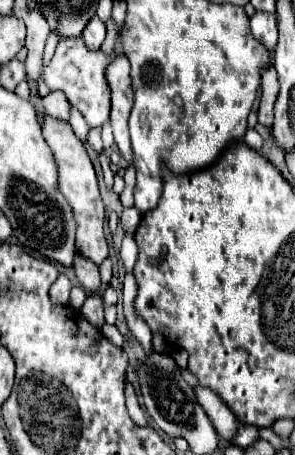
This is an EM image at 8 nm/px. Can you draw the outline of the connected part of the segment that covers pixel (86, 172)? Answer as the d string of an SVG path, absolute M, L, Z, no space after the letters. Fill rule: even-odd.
M45 118L43 122L43 138L49 144L49 148L55 154L57 160L57 170L59 170L59 190L67 198L67 202L73 208L75 220L79 224L77 228L77 250L81 256L93 260L97 266L109 256L109 244L105 240L103 232L103 222L105 222L105 210L103 210L103 200L97 188L97 174L93 170L91 158L87 150L83 148L81 140L75 136L73 128L67 122L55 120L55 118Z

